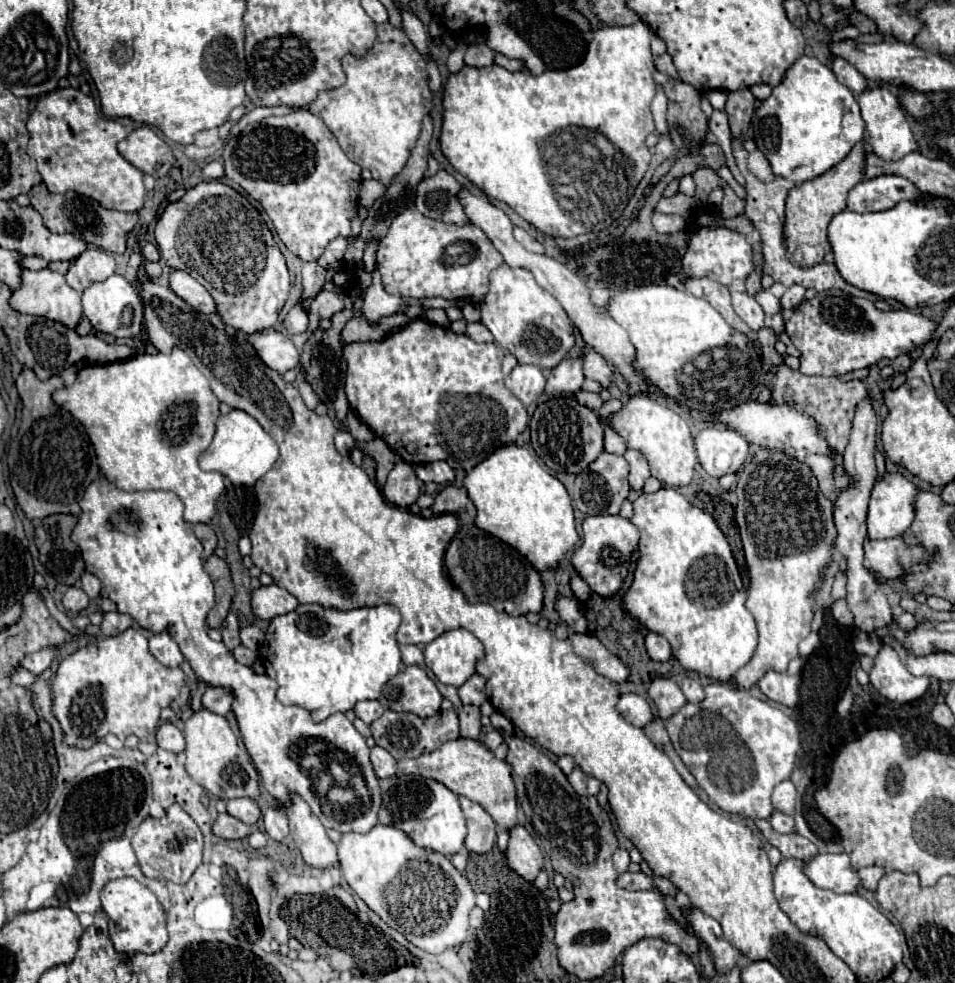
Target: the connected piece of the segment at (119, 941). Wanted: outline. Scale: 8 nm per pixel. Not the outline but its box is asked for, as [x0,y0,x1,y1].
[101,877,169,955]

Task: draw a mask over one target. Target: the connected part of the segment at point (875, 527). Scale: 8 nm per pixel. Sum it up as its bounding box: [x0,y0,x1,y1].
[867,473,917,539]

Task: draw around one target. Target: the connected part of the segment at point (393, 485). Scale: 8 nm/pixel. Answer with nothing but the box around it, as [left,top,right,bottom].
[383,461,422,509]

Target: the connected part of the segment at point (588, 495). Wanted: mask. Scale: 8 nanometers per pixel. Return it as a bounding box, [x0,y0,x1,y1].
[573,451,631,515]

